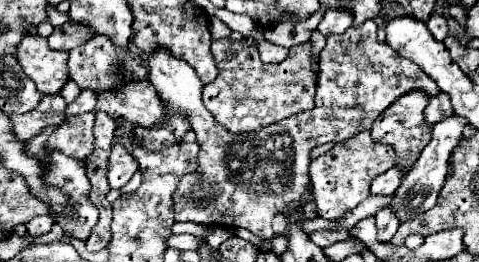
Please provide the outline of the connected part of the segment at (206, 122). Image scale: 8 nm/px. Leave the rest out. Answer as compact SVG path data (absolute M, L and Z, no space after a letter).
M365 21L361 27L357 27L357 29L353 29L353 27L349 27L345 33L341 33L341 35L333 35L333 37L329 37L327 39L327 45L325 45L325 49L321 51L321 59L319 59L319 67L321 67L321 75L319 75L319 85L317 85L317 97L315 97L315 107L311 109L311 111L305 111L305 113L297 113L297 115L293 115L293 117L289 117L289 119L285 119L285 121L279 121L279 123L273 123L273 125L267 125L265 129L259 129L259 131L253 131L253 133L229 133L223 125L219 125L215 119L213 119L213 115L205 109L205 105L203 105L203 99L201 99L201 93L203 93L203 83L199 81L199 77L197 77L197 73L193 73L193 67L189 67L189 65L185 65L185 61L181 61L181 59L177 59L177 57L169 57L169 53L165 53L163 49L161 49L161 53L153 53L153 57L149 57L149 81L155 85L155 89L157 89L157 93L159 93L159 99L169 107L169 111L171 113L179 113L179 115L183 115L189 123L191 123L191 129L195 131L195 135L197 135L197 145L199 145L199 155L197 155L197 163L199 163L199 167L197 167L197 171L195 173L191 173L191 175L185 175L183 179L181 179L181 183L179 183L179 187L177 187L177 191L173 193L173 211L175 211L175 221L193 221L193 223L201 223L201 225L207 225L207 227L243 227L243 229L249 229L251 233L255 233L257 237L273 237L273 229L271 229L271 221L273 221L273 217L277 215L277 213L283 213L285 211L285 207L289 205L289 201L299 201L301 197L311 197L311 185L309 185L309 163L311 163L311 149L313 147L317 147L317 145L323 145L323 143L329 143L329 141L335 141L335 139L339 139L339 141L345 141L345 139L349 139L349 137L355 137L357 133L361 133L361 131L365 131L365 129L371 129L371 125L373 125L373 121L391 105L391 103L395 103L401 95L405 95L405 93L409 93L409 91L423 91L425 95L429 95L429 97L435 97L435 95L439 95L441 93L441 89L437 87L437 83L427 75L427 73L421 73L421 69L417 69L417 65L413 65L413 61L409 61L409 59L403 59L397 51L393 51L387 43L379 43L377 41L377 25L375 25L375 21Z

